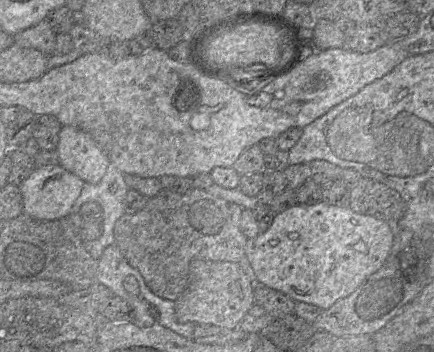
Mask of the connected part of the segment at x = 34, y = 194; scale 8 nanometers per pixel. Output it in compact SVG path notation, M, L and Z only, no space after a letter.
M60 164L33 169L30 176L20 186L23 211L38 220L57 220L68 217L72 213L72 207L80 196L84 184L81 178Z

